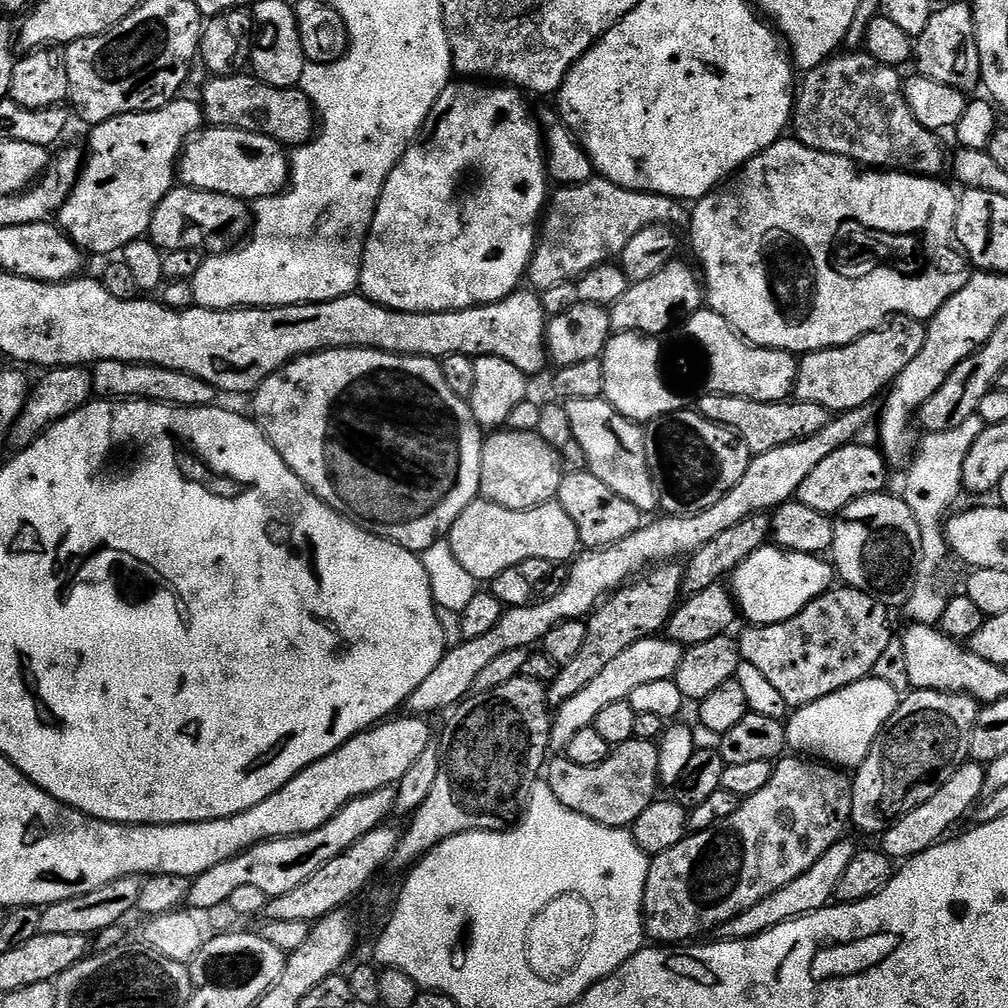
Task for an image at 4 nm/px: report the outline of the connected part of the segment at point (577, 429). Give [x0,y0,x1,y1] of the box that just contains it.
[566,398,660,514]

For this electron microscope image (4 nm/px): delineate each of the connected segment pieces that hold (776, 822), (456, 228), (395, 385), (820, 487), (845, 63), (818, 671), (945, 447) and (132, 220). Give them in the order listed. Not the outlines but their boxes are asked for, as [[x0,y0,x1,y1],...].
[[644,754,852,946],[359,82,550,312],[250,348,486,554],[795,442,890,517],[790,50,946,177],[738,586,892,710],[902,414,985,625],[58,99,206,257]]

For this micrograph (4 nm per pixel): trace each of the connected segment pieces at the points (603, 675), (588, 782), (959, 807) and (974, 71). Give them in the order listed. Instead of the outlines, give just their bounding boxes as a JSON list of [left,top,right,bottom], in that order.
[[551,635,684,754],[546,740,661,828],[882,762,986,862],[914,3,980,93]]

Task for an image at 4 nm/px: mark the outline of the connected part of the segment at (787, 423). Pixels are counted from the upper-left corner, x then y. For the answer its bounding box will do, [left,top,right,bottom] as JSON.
[698,392,830,456]

